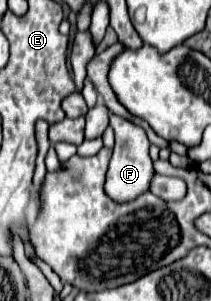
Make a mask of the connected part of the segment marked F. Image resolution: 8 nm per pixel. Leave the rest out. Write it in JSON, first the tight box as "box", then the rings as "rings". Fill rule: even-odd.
{"box":[105,115,155,203],"rings":[[[109,115],[109,127],[115,131],[115,147],[105,179],[105,193],[117,203],[127,203],[149,191],[151,179],[155,175],[153,161],[149,157],[149,139],[143,129],[117,115]]]}

